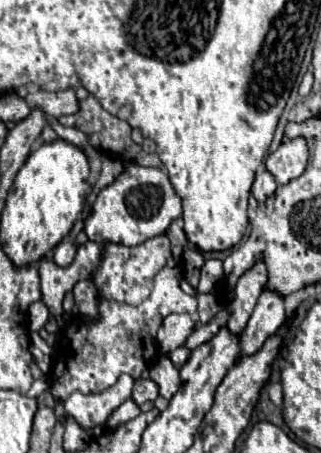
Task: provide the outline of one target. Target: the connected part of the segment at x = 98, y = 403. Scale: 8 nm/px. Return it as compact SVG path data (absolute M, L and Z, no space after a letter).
M122 374L114 386L100 394L82 394L82 392L72 392L64 400L66 414L76 418L76 422L82 428L92 428L98 424L104 424L108 420L108 414L112 414L114 408L124 402L124 398L130 396L134 386L134 378L128 374Z

